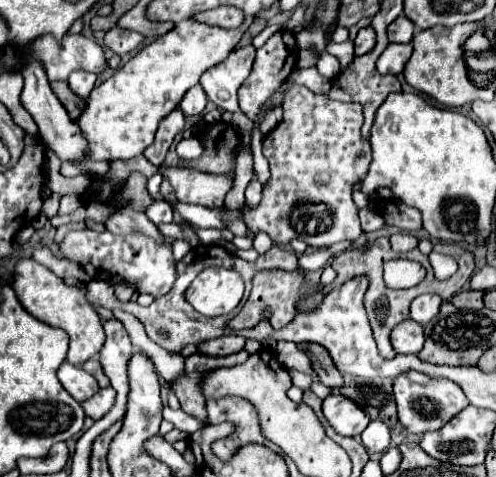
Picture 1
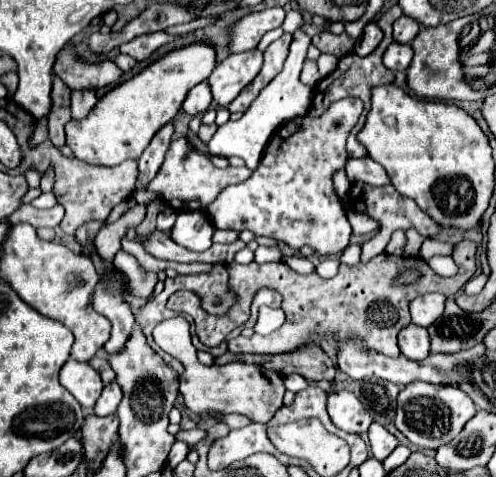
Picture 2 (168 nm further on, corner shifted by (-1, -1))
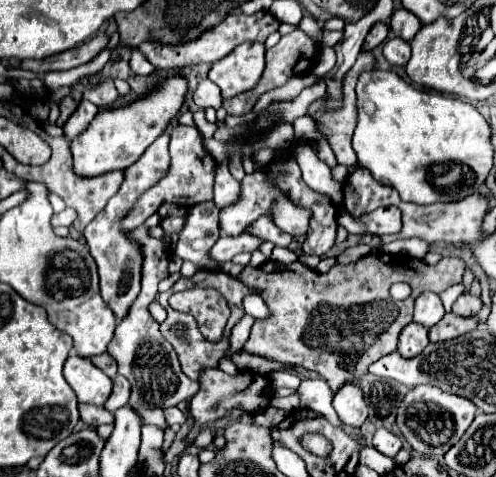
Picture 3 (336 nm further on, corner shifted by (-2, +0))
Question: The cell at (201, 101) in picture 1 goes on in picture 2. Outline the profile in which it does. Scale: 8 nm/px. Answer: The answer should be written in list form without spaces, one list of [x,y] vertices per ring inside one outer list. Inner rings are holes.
[[[200,82],[200,84],[196,84],[196,86],[188,92],[182,110],[188,112],[190,116],[196,116],[196,114],[206,112],[206,110],[210,108],[210,102],[212,102],[212,94],[210,94],[208,84],[206,84],[206,82]]]

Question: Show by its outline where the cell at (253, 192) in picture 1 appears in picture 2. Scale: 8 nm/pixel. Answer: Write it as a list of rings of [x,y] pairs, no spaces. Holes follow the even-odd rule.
[[[296,30],[294,40],[290,44],[290,54],[284,62],[284,70],[258,94],[258,98],[250,104],[250,108],[244,112],[244,116],[240,120],[236,120],[236,122],[228,120],[224,126],[218,128],[218,132],[206,144],[206,150],[212,156],[224,156],[224,158],[238,156],[246,162],[246,166],[250,170],[256,170],[258,162],[262,158],[262,152],[264,152],[268,140],[272,138],[272,134],[280,126],[288,124],[288,120],[306,116],[306,112],[310,108],[310,102],[312,102],[312,88],[304,86],[300,82],[300,70],[302,70],[302,64],[306,60],[308,46],[310,46],[310,36],[302,30]]]

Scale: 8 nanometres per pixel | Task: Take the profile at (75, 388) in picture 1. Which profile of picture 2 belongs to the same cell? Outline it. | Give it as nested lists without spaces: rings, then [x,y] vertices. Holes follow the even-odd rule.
[[[68,360],[60,370],[60,384],[80,402],[82,408],[92,410],[104,384],[100,374],[86,362]]]

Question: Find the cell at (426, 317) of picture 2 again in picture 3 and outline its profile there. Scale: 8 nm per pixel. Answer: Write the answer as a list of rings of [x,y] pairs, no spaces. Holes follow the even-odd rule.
[[[423,291],[415,299],[415,319],[413,319],[415,323],[421,323],[423,327],[433,327],[443,315],[445,315],[445,309],[437,293]]]

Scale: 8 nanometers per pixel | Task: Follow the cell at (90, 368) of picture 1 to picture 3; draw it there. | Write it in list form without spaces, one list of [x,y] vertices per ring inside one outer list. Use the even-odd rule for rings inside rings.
[[[101,353],[101,355],[97,355],[97,357],[91,357],[91,363],[95,363],[107,377],[115,377],[117,375],[117,365],[115,365],[115,361],[113,361],[113,357],[111,355],[107,355],[107,353]]]

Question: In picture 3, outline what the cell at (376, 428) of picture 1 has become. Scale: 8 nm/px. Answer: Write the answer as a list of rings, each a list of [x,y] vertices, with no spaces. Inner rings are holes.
[[[377,429],[373,435],[373,447],[387,457],[395,457],[401,449],[401,439],[387,429]]]

